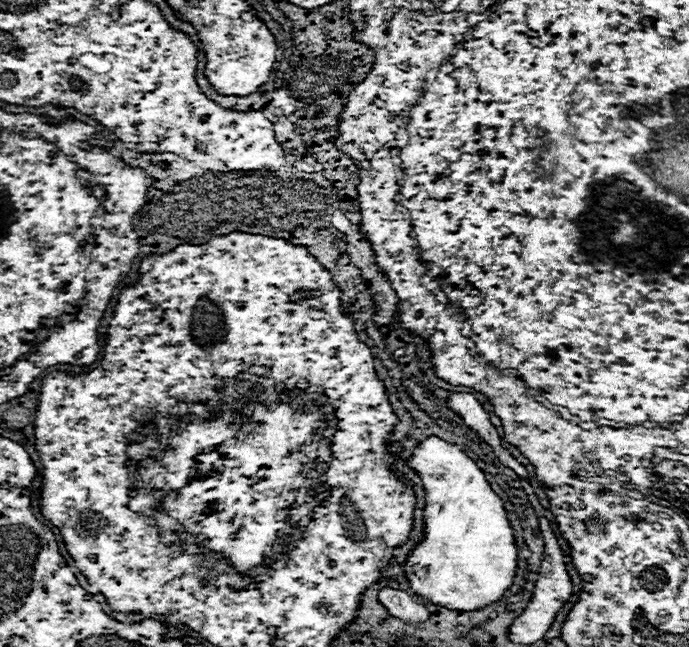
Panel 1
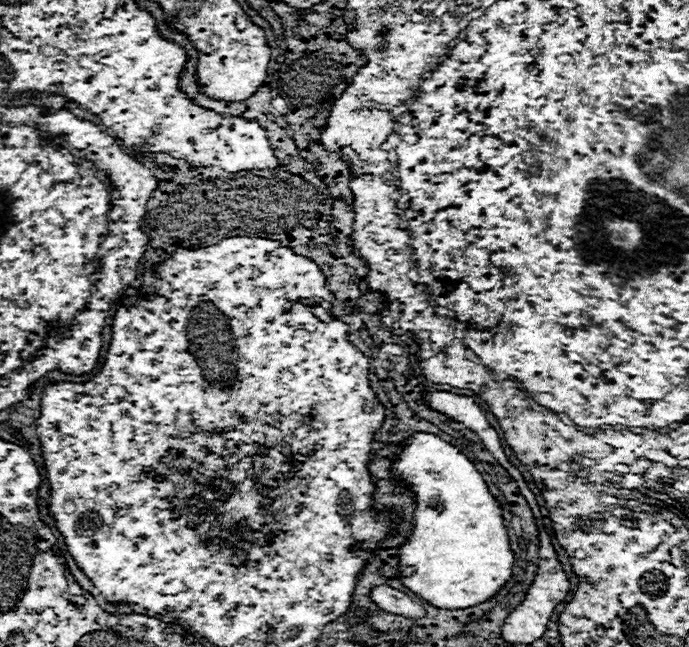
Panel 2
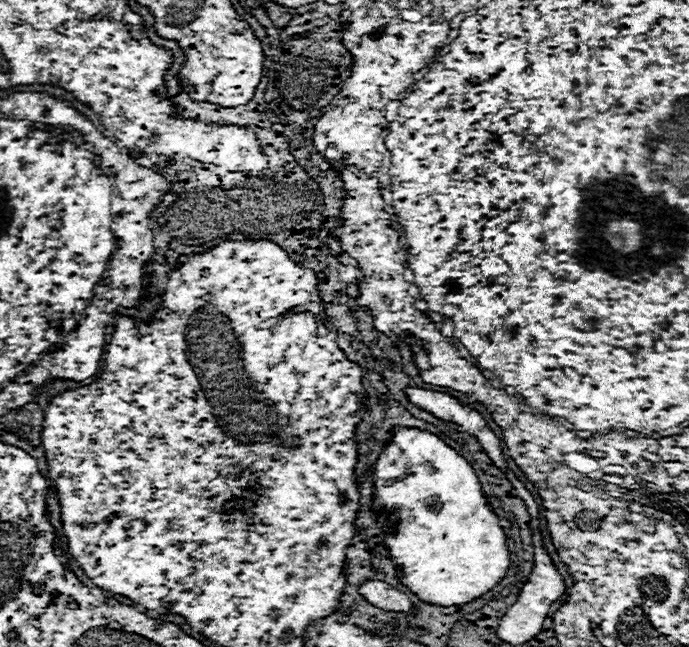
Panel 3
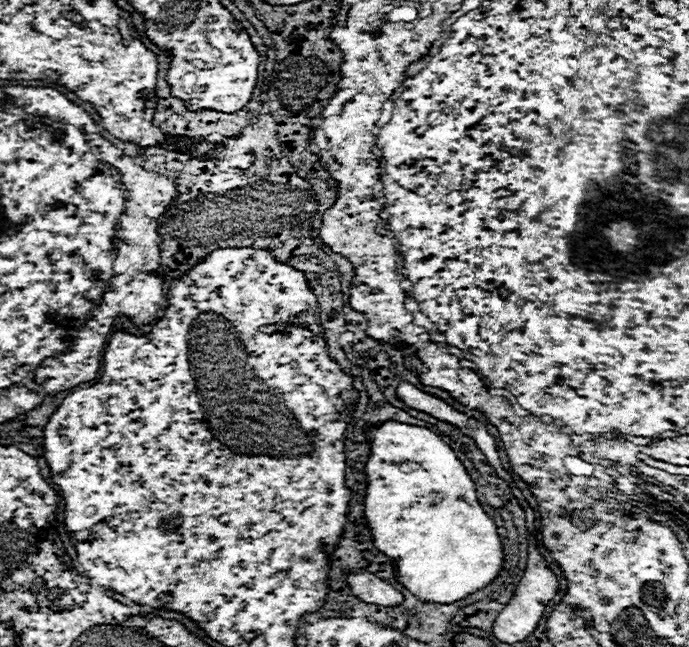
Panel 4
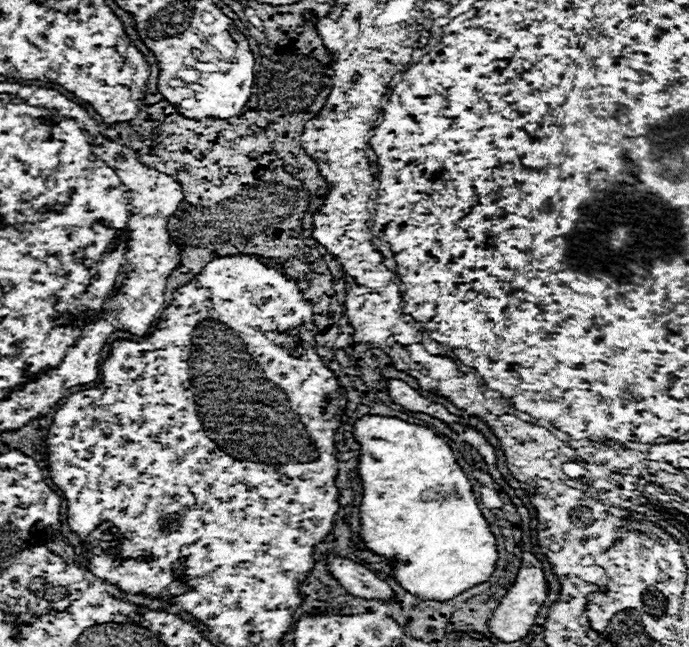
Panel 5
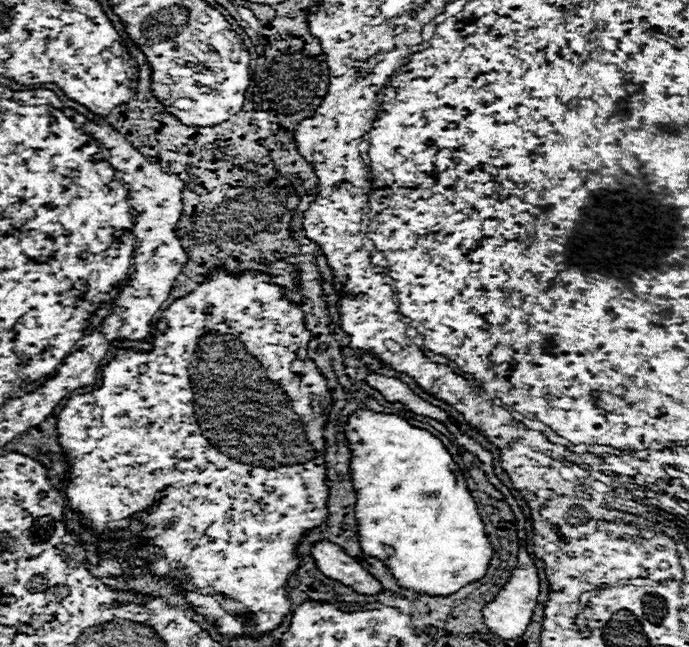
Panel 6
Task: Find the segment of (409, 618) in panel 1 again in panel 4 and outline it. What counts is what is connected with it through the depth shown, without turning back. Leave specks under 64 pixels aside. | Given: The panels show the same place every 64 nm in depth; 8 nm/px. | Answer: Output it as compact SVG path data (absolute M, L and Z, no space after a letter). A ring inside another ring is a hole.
M350 570L346 574L346 582L350 586L350 592L358 596L364 602L378 604L378 606L396 606L404 600L404 596L394 590L388 582L380 580L372 572L366 570Z

